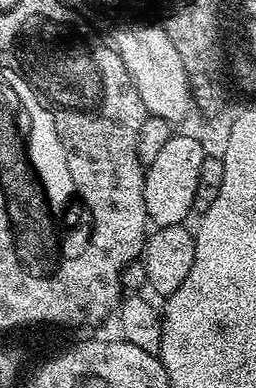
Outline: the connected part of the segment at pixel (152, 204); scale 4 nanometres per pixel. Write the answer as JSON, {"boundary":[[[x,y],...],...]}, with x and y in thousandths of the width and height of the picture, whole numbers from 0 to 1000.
{"boundary":[[[684,343],[641,371],[641,381],[617,394],[609,412],[566,430],[563,446],[563,526],[570,528],[570,559],[605,585],[691,582],[723,575],[727,559],[746,559],[758,518],[766,515],[766,474],[781,466],[781,433],[805,410],[797,381],[770,366],[762,348]]]}

